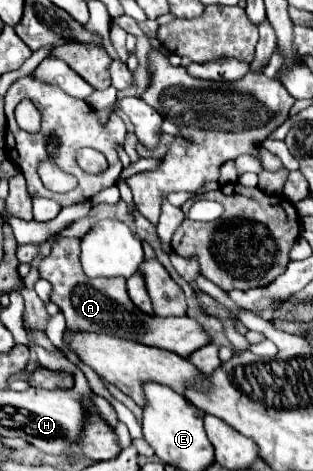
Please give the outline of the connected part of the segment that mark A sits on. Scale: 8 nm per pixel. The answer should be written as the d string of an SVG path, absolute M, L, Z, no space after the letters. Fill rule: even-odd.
M56 236L50 242L52 242L52 252L46 258L42 258L42 262L38 264L38 274L40 278L52 284L50 300L66 316L68 328L120 336L120 338L134 340L146 346L170 350L182 358L190 356L194 350L212 342L212 336L194 318L188 318L188 316L158 318L158 316L146 316L144 312L140 312L128 298L126 280L122 278L94 278L94 280L90 278L88 280L88 276L82 272L82 266L78 262L76 240Z

